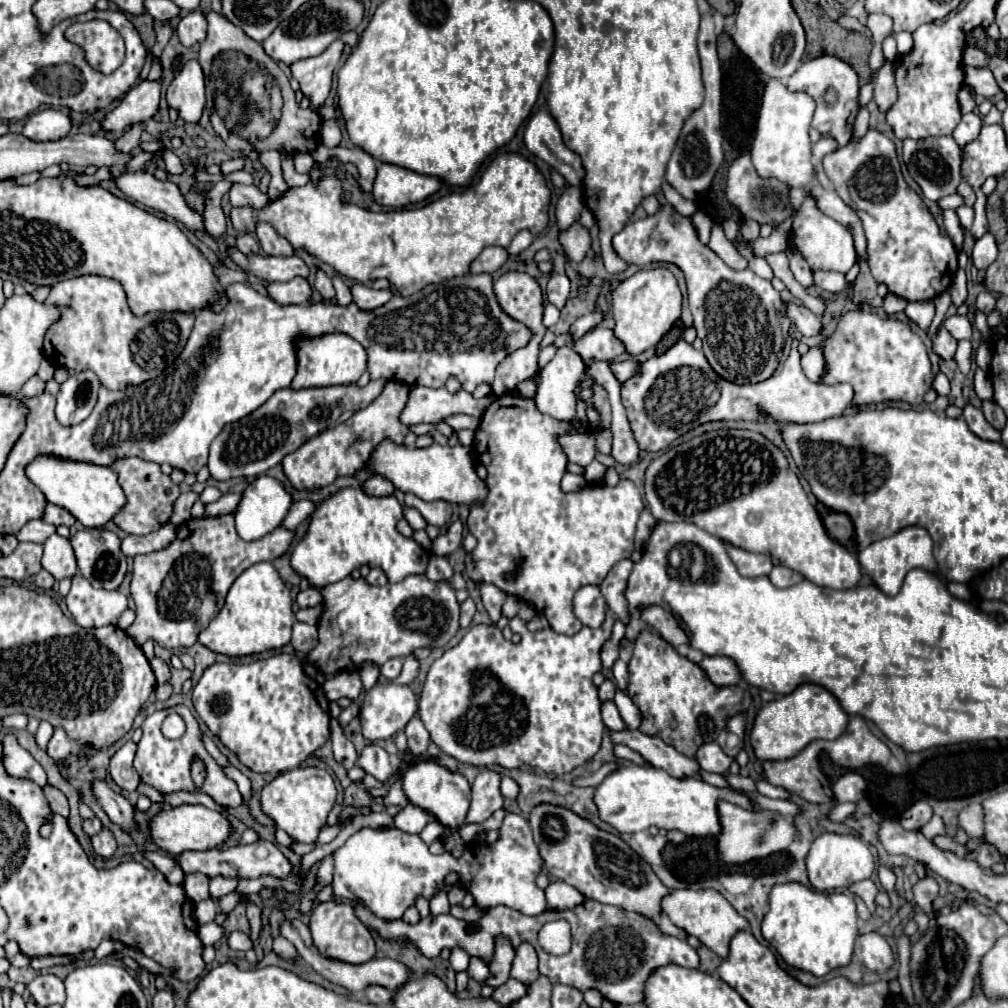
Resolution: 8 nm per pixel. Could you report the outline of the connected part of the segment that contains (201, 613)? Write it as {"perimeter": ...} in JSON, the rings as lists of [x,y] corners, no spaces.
{"perimeter":[[[234,513],[184,521],[178,525],[176,539],[168,547],[134,557],[130,593],[136,601],[136,619],[126,633],[138,645],[152,639],[164,649],[192,647],[198,633],[222,609],[226,593],[236,577],[254,563],[282,557],[292,539],[294,531],[278,527],[264,539],[246,543],[234,529]]]}

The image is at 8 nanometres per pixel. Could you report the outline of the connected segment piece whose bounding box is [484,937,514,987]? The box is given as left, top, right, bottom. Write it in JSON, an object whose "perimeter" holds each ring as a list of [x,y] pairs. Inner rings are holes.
{"perimeter":[[[498,937],[496,953],[492,957],[492,967],[490,967],[490,977],[484,983],[492,985],[492,987],[500,987],[504,981],[508,981],[512,957],[514,957],[514,947],[508,945],[508,941],[504,941],[504,937]]]}

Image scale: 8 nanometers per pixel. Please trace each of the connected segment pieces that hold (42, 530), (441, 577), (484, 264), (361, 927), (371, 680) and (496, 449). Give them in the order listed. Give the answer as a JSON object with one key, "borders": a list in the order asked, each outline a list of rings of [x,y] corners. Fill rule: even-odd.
{"borders":[[[[34,519],[28,525],[24,525],[16,537],[18,537],[18,541],[44,543],[52,533],[56,533],[56,527],[54,525],[48,525],[42,519]]],[[[432,555],[430,563],[428,563],[426,577],[430,581],[446,581],[446,583],[450,583],[452,581],[452,567],[450,567],[448,559],[446,557],[438,557],[438,555]]],[[[486,247],[472,263],[472,273],[494,273],[506,263],[508,257],[510,255],[504,247]]],[[[330,901],[330,903],[318,903],[312,909],[310,917],[310,929],[314,937],[314,945],[320,953],[326,957],[344,961],[344,963],[366,963],[376,953],[376,943],[372,931],[356,917],[354,905],[346,901]]],[[[366,663],[360,671],[360,679],[362,679],[362,693],[360,693],[360,699],[364,699],[364,695],[366,695],[366,691],[370,691],[372,689],[372,685],[378,681],[378,669],[376,669],[376,665],[372,665],[372,663]]],[[[504,395],[494,399],[490,409],[484,413],[478,439],[478,459],[488,469],[486,487],[488,495],[484,503],[470,505],[468,529],[478,539],[476,549],[466,557],[466,571],[476,583],[486,581],[496,585],[508,595],[514,595],[530,603],[538,615],[544,615],[556,633],[572,635],[582,629],[582,623],[572,611],[572,597],[584,585],[600,585],[610,567],[622,559],[630,559],[634,551],[634,529],[636,519],[644,509],[642,495],[630,479],[620,479],[618,485],[610,487],[606,483],[588,483],[576,493],[562,493],[560,479],[566,473],[568,459],[560,445],[556,445],[556,433],[560,429],[574,431],[570,423],[556,421],[550,415],[542,415],[534,399],[524,399],[520,395]],[[522,557],[522,573],[514,581],[506,581],[504,573],[514,569],[516,559]]]]}

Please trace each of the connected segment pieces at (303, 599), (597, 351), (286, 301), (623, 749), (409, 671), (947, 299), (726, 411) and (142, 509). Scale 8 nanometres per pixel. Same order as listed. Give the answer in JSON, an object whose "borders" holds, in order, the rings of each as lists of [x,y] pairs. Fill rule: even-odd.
{"borders":[[[[308,587],[308,589],[304,589],[304,591],[298,593],[296,603],[298,603],[298,607],[302,607],[302,609],[304,609],[304,607],[318,607],[318,605],[322,605],[320,591],[318,591],[316,587]]],[[[594,327],[574,343],[574,351],[582,357],[584,365],[590,367],[594,361],[612,361],[624,353],[624,345],[612,337],[606,327]]],[[[294,277],[288,283],[270,283],[270,297],[280,305],[302,305],[312,297],[312,287],[304,277]]],[[[614,745],[614,755],[616,755],[618,759],[632,761],[634,765],[646,765],[646,763],[648,763],[644,757],[640,757],[640,753],[632,751],[632,749],[630,749],[630,747],[626,747],[626,745]]],[[[410,653],[406,659],[404,659],[404,667],[402,667],[402,673],[396,677],[396,683],[412,683],[416,677],[418,677],[418,671],[420,671],[420,661],[416,659],[414,653]]],[[[948,292],[941,293],[934,299],[935,316],[930,327],[927,330],[929,335],[934,335],[941,327],[941,323],[945,320],[945,314],[952,304],[951,296]]],[[[678,339],[666,353],[654,355],[644,363],[642,375],[632,377],[622,387],[622,403],[628,411],[634,437],[644,451],[662,451],[674,439],[690,429],[718,419],[746,419],[768,423],[816,423],[828,417],[842,415],[852,405],[852,385],[826,385],[810,381],[800,365],[796,343],[780,373],[756,385],[736,385],[722,379],[706,361],[702,351],[696,351],[684,339]],[[766,411],[768,419],[760,413]]],[[[140,457],[116,459],[112,463],[112,469],[118,473],[118,483],[126,495],[126,505],[112,517],[112,523],[116,523],[116,527],[120,527],[124,533],[132,535],[148,535],[160,529],[172,515],[172,501],[176,501],[176,497],[180,495],[178,485],[160,471],[158,463],[144,461]],[[130,471],[136,473],[130,475]]]]}

